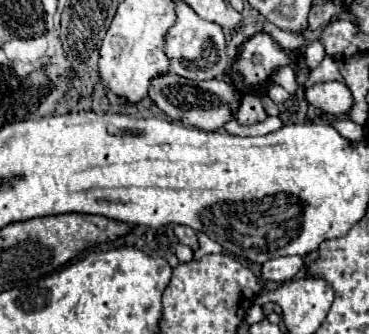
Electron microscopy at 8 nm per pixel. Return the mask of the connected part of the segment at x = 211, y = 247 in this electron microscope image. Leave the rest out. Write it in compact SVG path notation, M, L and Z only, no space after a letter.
M197 232L197 240L199 240L199 250L194 253L194 260L199 260L205 254L219 254L219 252L223 252L223 248L215 242L215 240L211 240L205 232Z

